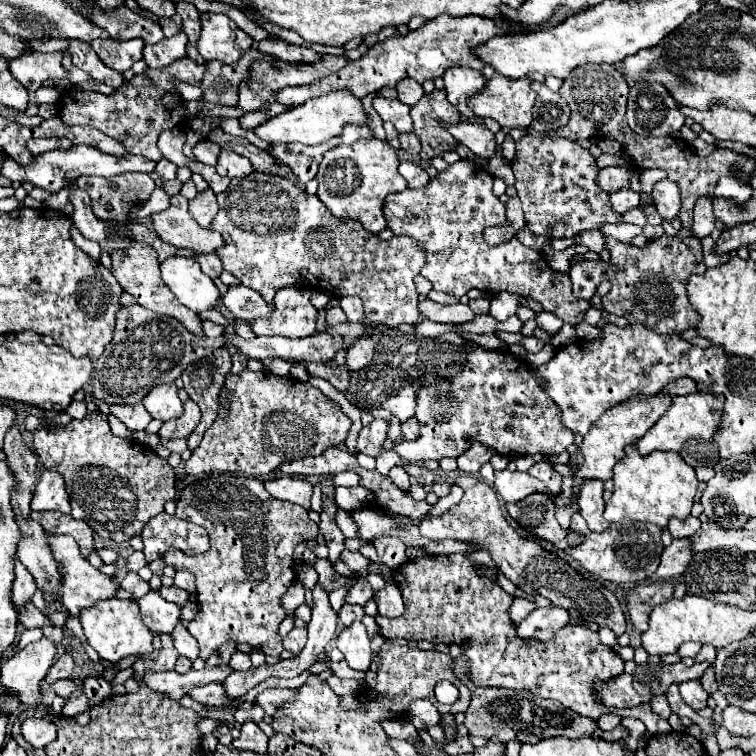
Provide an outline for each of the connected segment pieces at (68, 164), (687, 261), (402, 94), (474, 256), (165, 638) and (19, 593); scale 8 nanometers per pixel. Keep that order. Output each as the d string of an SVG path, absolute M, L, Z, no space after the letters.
M71 146L67 150L55 150L55 152L47 152L43 156L33 156L31 164L21 166L15 160L11 160L9 156L3 162L1 174L5 178L9 178L11 182L31 182L35 188L41 188L45 192L59 192L61 188L65 188L67 184L73 184L79 176L103 176L103 178L111 178L123 172L145 172L151 174L155 170L155 164L151 160L147 160L145 156L135 156L135 154L127 154L123 158L115 158L109 154L103 154L91 146Z
M663 234L661 238L649 240L643 248L637 248L629 242L615 240L611 236L605 236L605 248L611 254L611 262L615 268L615 276L611 278L611 290L601 298L601 306L615 316L625 316L629 322L641 322L647 328L659 332L659 334L679 334L681 330L695 328L699 324L697 312L691 308L691 304L685 304L685 284L691 274L701 274L707 270L703 262L703 252L701 252L701 242L697 238L675 238Z
M403 78L399 80L399 84L395 86L397 90L397 98L403 102L403 104L409 104L409 106L415 106L421 96L423 96L423 88L419 82L411 80L411 78Z
M459 160L457 164L449 166L445 172L439 172L437 178L433 178L429 182L429 186L423 190L407 188L399 194L389 194L385 198L385 206L383 206L387 226L393 230L393 234L415 238L421 244L421 248L425 252L425 260L427 260L421 274L433 284L433 290L449 292L449 294L455 294L457 298L467 294L467 290L471 290L471 288L479 288L487 294L497 294L497 292L507 290L511 294L539 302L543 306L543 310L555 314L563 322L569 322L573 326L583 322L583 316L591 308L591 304L589 304L589 300L581 300L571 294L569 274L551 270L541 253L523 246L517 238L513 238L505 244L499 244L499 246L489 246L483 240L483 228L505 224L505 204L493 194L491 186L493 186L493 176L489 172L485 172L481 166L477 168L477 164Z
M163 634L163 636L161 636L161 650L159 650L159 654L157 654L153 660L143 660L143 662L139 662L139 666L137 666L137 670L135 670L135 678L139 680L147 670L153 670L153 672L173 670L177 656L179 656L179 654L175 652L175 646L173 646L171 636L169 636L169 634Z
M17 560L15 562L15 582L13 582L13 602L15 602L15 606L23 608L23 604L29 604L33 594L35 594L35 590L37 590L35 578Z

